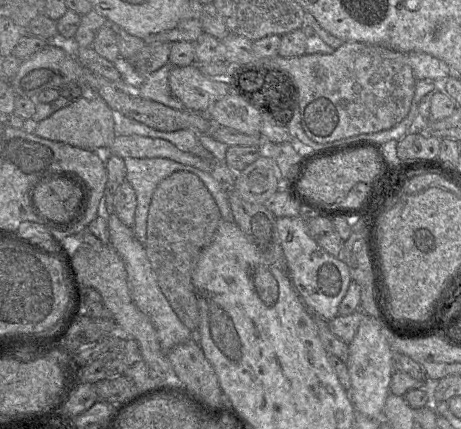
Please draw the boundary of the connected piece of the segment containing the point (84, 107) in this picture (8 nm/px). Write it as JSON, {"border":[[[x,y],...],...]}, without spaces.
{"border":[[[86,91],[86,95],[59,110],[47,119],[31,126],[37,136],[74,147],[106,152],[117,136],[117,115],[103,99]]]}

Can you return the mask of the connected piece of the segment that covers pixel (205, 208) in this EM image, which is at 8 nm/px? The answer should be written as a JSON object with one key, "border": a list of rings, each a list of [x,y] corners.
{"border":[[[173,172],[158,184],[152,195],[144,248],[160,290],[181,322],[192,332],[196,332],[200,321],[192,283],[193,270],[221,221],[213,196],[199,177],[191,172]]]}

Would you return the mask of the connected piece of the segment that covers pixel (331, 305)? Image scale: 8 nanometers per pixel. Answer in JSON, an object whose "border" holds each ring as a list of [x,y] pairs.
{"border":[[[300,216],[277,217],[276,226],[295,290],[312,313],[327,321],[333,319],[338,315],[339,304],[351,282],[348,266],[316,243],[308,234],[306,220]]]}

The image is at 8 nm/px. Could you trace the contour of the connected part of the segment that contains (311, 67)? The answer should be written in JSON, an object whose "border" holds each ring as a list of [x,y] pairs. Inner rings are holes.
{"border":[[[230,33],[222,41],[225,48],[224,62],[229,65],[245,65],[248,63],[265,66],[274,70],[287,72],[296,88],[296,106],[299,106],[303,120],[303,130],[309,138],[317,143],[327,143],[343,138],[375,133],[389,129],[398,124],[409,112],[415,93],[416,78],[409,63],[407,53],[392,49],[360,43],[343,42],[331,54],[303,54],[294,57],[257,56],[253,49],[253,41],[237,34]]]}

